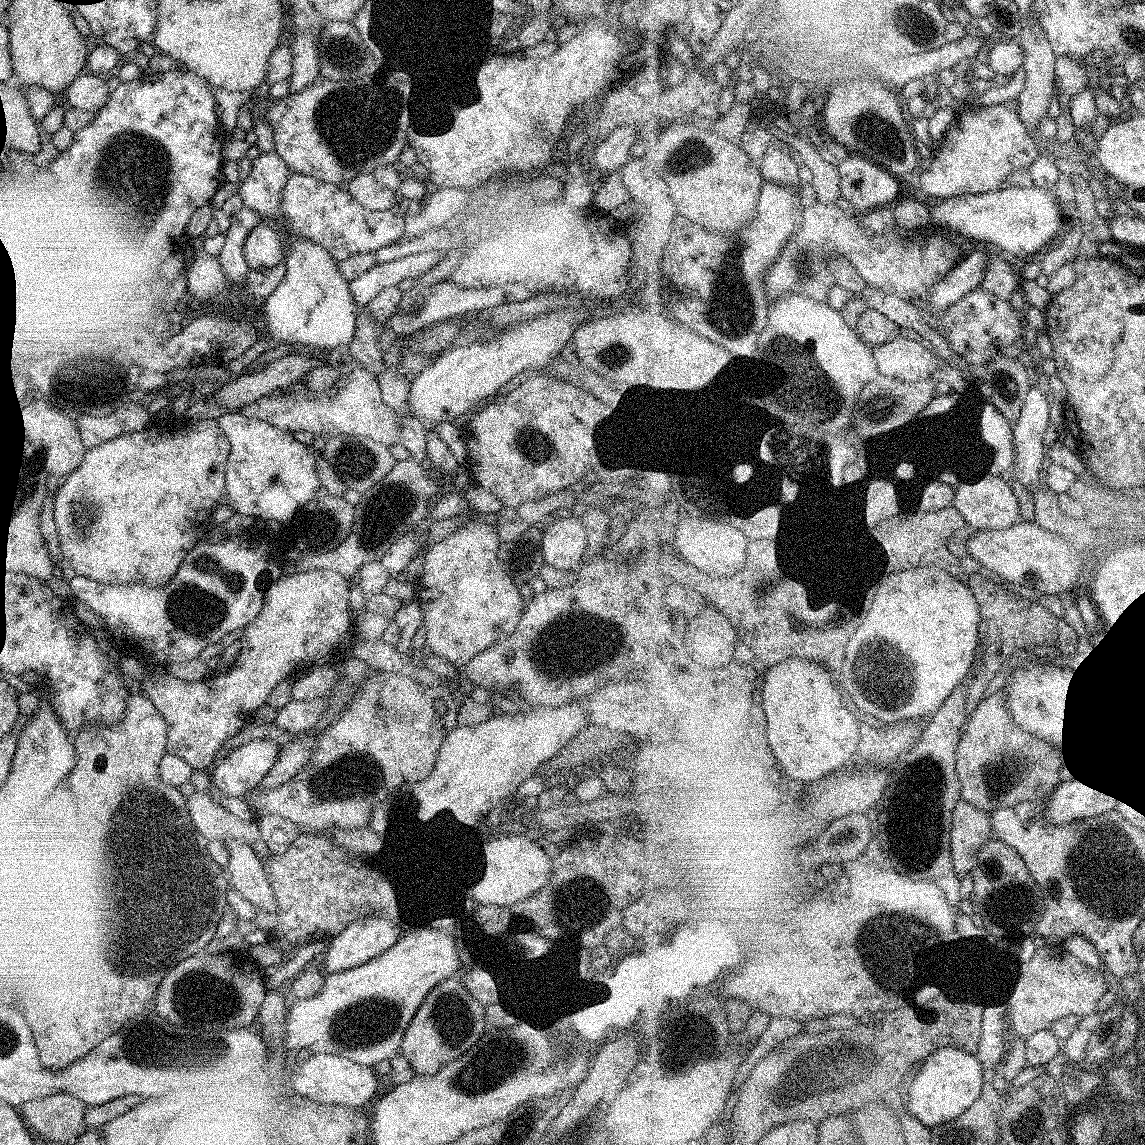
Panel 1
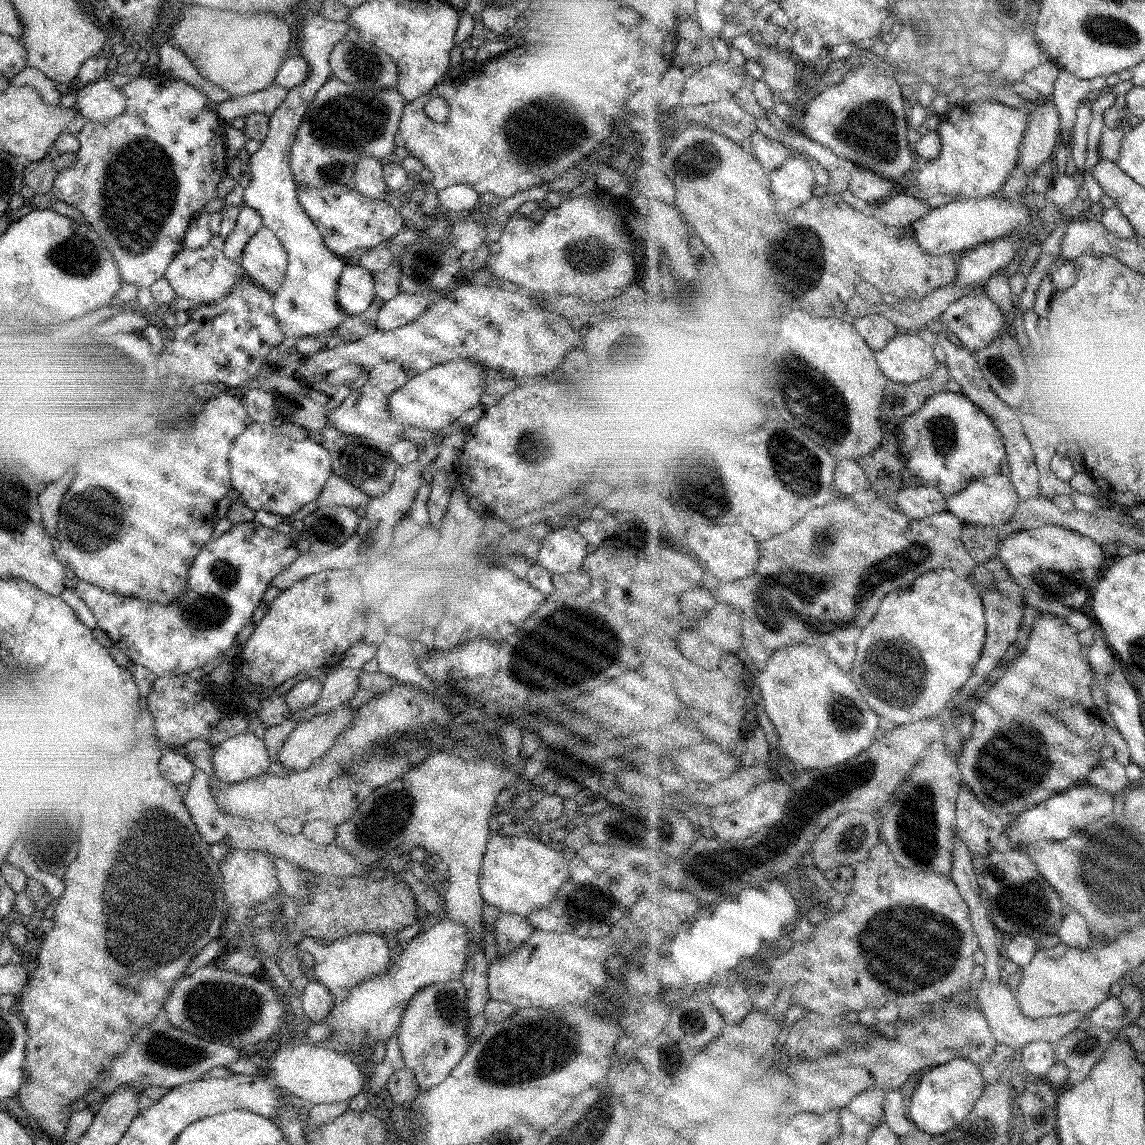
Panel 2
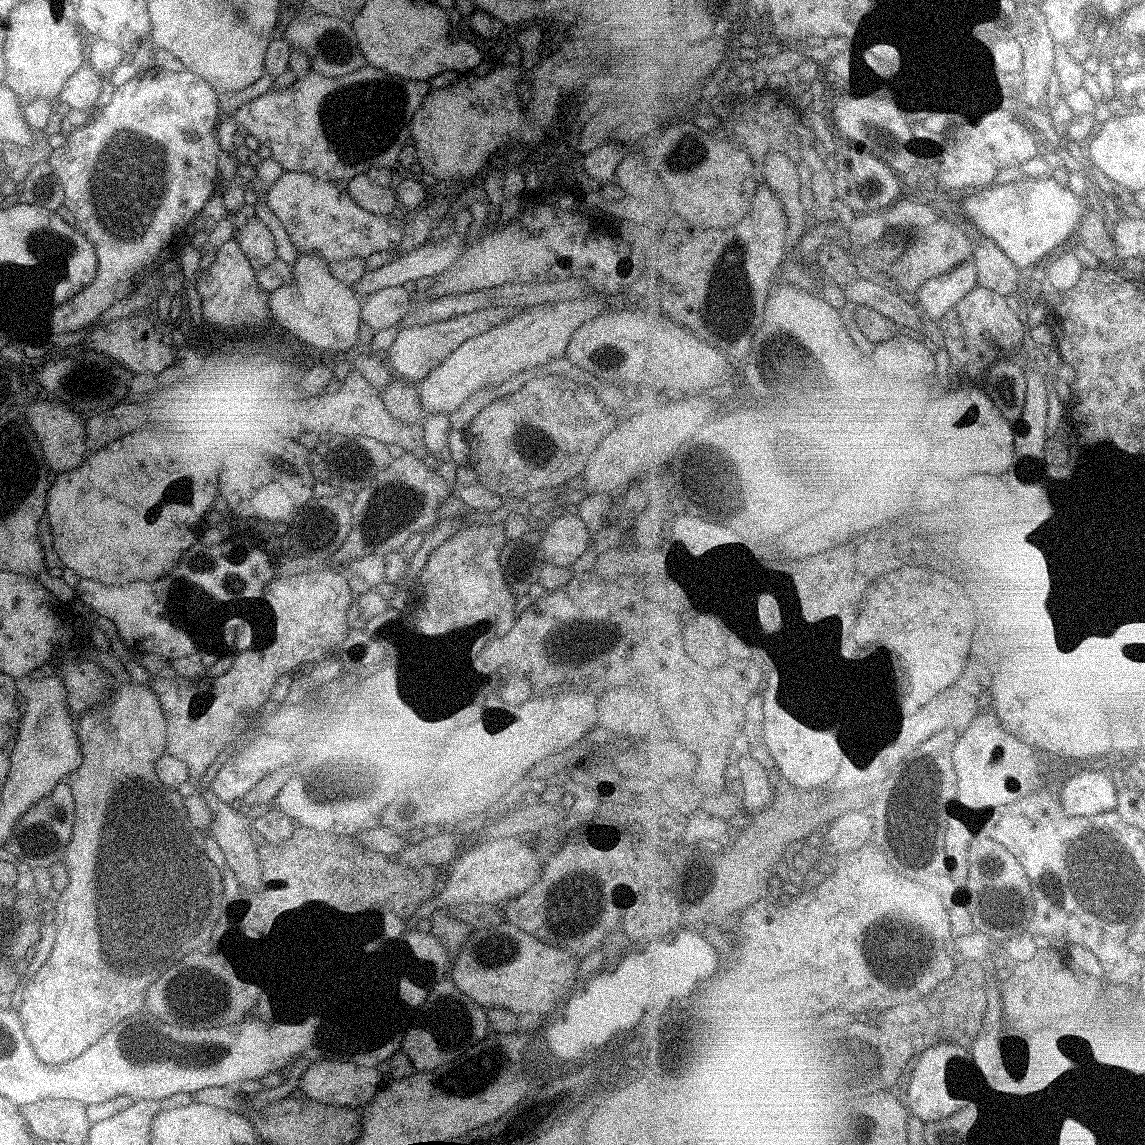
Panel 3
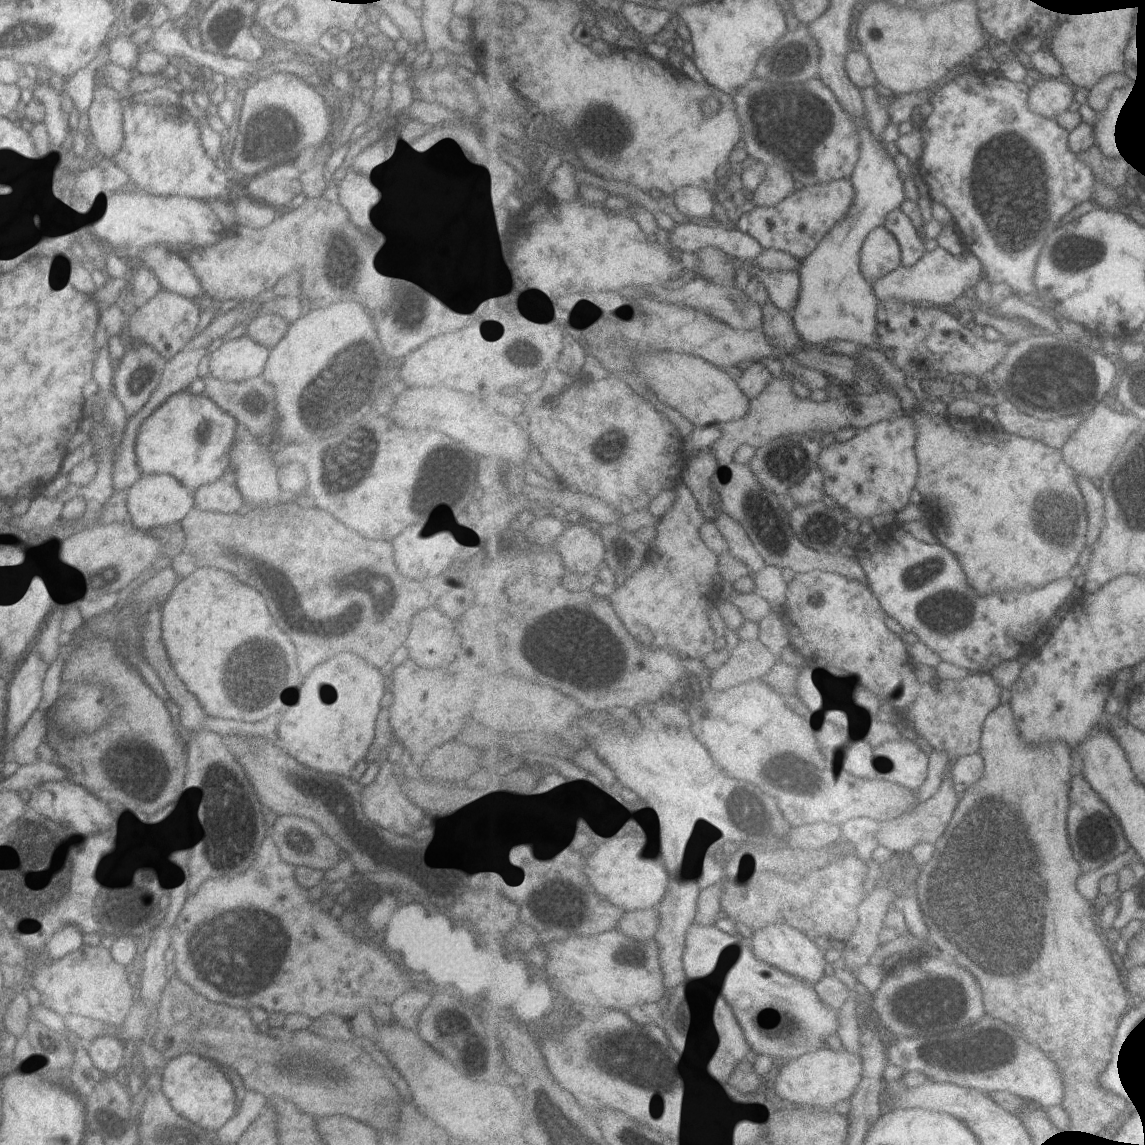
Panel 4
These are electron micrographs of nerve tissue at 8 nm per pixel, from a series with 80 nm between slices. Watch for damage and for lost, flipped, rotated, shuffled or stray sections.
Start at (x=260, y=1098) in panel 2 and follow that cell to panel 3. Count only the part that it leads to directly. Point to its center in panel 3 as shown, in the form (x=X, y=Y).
(x=122, y=1141)

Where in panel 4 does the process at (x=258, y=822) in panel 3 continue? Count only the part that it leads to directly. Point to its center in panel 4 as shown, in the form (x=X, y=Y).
(x=864, y=832)

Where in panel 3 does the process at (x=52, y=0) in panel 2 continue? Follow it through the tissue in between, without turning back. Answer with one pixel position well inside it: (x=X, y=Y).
(x=43, y=48)

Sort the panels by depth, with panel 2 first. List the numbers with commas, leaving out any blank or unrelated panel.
2, 4, 1, 3

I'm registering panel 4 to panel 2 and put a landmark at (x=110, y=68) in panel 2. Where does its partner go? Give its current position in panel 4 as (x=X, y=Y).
(x=1034, y=68)

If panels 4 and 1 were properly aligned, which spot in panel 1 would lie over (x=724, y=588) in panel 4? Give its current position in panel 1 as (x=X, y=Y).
(x=420, y=588)

